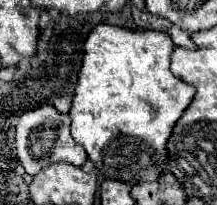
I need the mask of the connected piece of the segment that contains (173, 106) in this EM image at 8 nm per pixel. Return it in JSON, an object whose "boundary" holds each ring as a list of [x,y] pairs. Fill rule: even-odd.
{"boundary":[[[100,24],[88,34],[84,42],[82,68],[78,72],[78,84],[70,108],[72,138],[80,146],[84,146],[88,158],[106,178],[122,182],[144,182],[158,180],[158,176],[166,170],[166,142],[172,134],[176,120],[182,116],[196,94],[190,84],[178,80],[170,72],[172,50],[172,38],[164,32],[154,30],[134,32],[110,24]]]}

